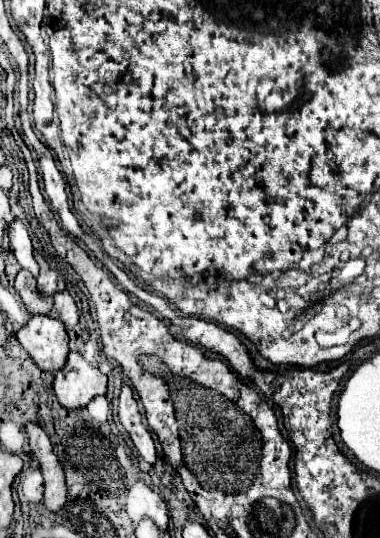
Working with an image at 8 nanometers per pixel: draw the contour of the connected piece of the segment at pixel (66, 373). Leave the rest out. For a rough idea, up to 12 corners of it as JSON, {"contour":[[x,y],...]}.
{"contour":[[72,350],[54,376],[64,408],[106,392],[106,376]]}

